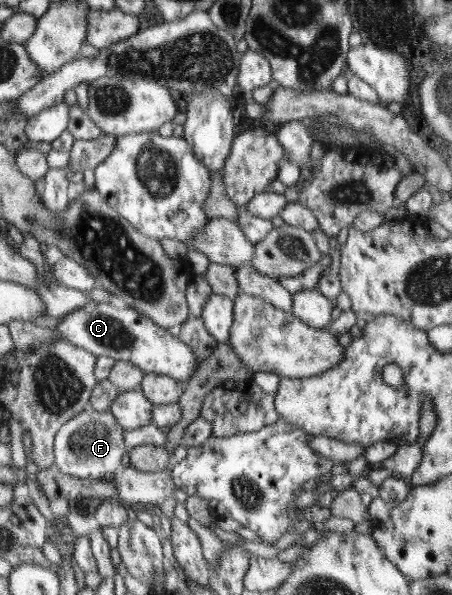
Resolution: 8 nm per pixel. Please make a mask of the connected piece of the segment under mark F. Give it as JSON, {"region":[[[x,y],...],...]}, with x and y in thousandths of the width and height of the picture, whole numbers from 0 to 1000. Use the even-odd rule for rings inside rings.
{"region":[[[206,684],[159,701],[139,713],[119,734],[119,778],[148,800],[166,798],[181,807],[237,802],[268,783],[268,768],[279,758],[279,724],[243,689],[221,692]]]}

